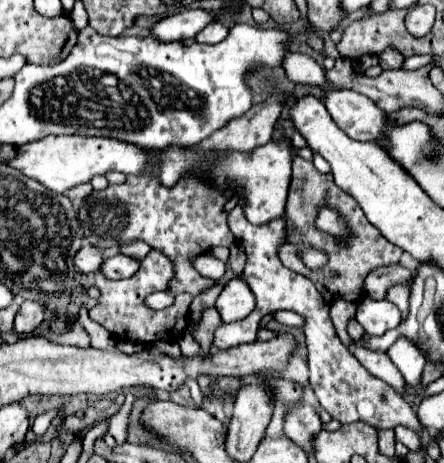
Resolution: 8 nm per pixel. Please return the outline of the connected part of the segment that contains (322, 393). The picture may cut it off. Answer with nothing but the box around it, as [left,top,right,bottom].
[214,204,420,430]

